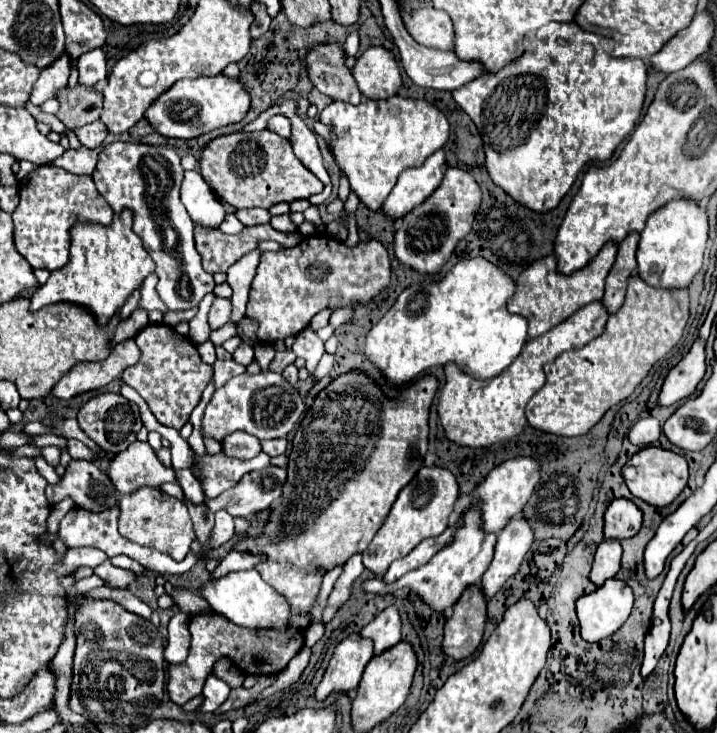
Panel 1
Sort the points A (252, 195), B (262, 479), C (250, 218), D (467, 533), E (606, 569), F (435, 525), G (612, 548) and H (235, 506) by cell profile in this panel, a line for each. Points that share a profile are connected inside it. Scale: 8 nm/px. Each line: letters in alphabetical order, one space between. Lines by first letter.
A
B H
C
D
E G
F

